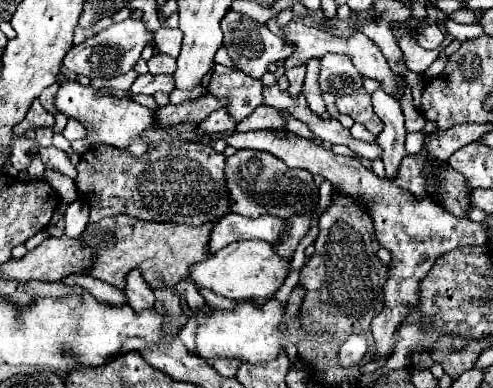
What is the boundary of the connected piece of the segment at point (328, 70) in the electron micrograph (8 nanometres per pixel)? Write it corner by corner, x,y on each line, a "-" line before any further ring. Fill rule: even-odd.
329,54
321,58
319,86
321,92
331,92
335,96
341,96
363,88
363,76
357,72
349,56

